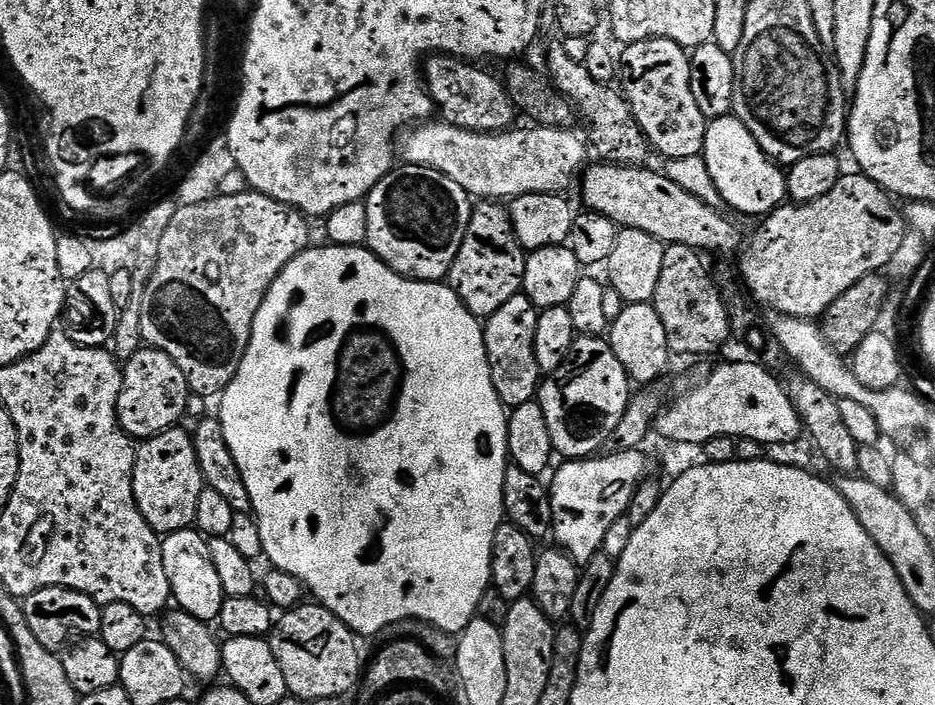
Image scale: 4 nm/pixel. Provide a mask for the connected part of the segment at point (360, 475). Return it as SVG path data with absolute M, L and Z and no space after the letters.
M310 246L270 286L258 314L254 318L254 330L250 338L250 346L242 358L242 366L238 366L238 374L224 389L219 397L220 409L218 415L222 422L222 430L226 434L226 446L230 446L230 454L234 454L234 462L238 462L238 470L242 470L242 482L246 482L246 490L250 490L252 512L258 522L258 530L262 530L262 546L264 556L269 560L271 567L277 572L294 574L304 583L315 603L329 608L353 632L364 636L376 636L383 633L392 624L400 624L403 620L418 620L421 624L433 624L438 630L446 630L459 634L470 621L477 619L479 602L492 583L492 551L494 550L494 534L498 534L498 526L505 523L504 511L504 479L510 463L508 455L508 417L503 402L494 390L494 382L490 378L490 362L484 345L484 325L474 314L470 314L468 307L458 298L458 294L447 283L429 282L426 280L408 280L394 270L390 270L367 247L338 248Z

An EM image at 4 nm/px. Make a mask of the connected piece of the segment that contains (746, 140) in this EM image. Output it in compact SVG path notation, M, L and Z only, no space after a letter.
M734 114L711 121L706 130L702 157L725 205L744 216L763 218L788 200L788 178L785 169L772 160L754 142L754 134Z

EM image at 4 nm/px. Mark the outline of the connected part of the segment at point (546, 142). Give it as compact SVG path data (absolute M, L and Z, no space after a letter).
M421 122L399 141L398 152L399 155L400 152L404 155L403 163L425 164L428 168L438 170L442 174L446 174L446 178L454 178L454 182L458 182L458 186L462 186L462 190L466 190L469 196L479 198L481 201L508 202L526 194L567 193L567 188L575 180L577 183L578 177L586 167L584 159L590 156L589 145L581 137L580 141L574 133L568 132L572 130L567 127L528 127L532 128L516 126L503 132L471 132L443 122Z

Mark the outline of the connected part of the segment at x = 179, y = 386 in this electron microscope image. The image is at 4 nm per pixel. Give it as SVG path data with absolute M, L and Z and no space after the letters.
M145 346L123 365L124 381L122 394L118 394L116 413L120 419L120 426L133 441L143 442L164 432L168 428L175 428L181 423L184 411L188 408L188 383L178 370L174 358L170 358L158 348Z

